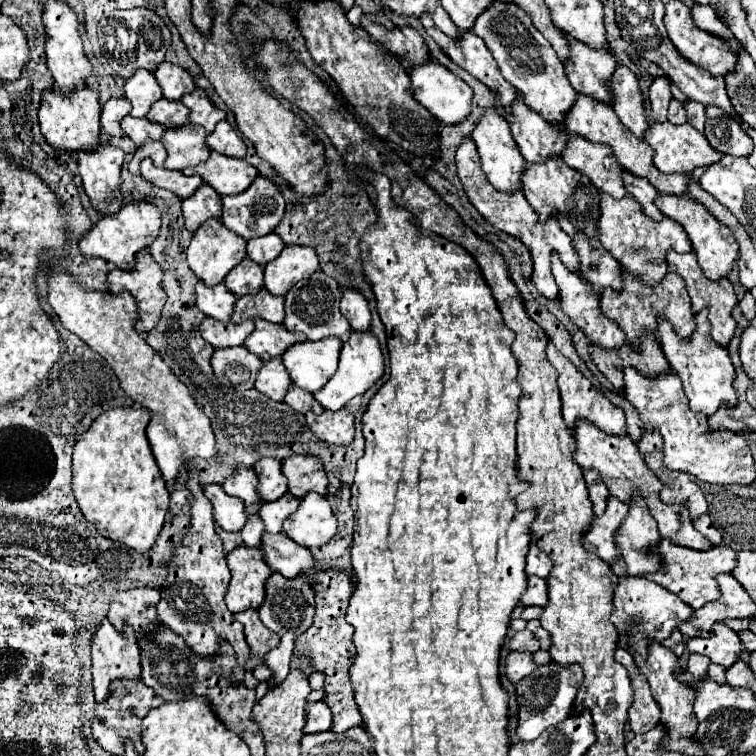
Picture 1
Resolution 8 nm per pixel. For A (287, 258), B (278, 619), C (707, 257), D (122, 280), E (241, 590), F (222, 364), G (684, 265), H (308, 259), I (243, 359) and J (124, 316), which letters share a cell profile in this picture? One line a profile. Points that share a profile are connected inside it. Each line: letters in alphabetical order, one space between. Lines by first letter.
A H
B
C
D
E
F I
G
J

